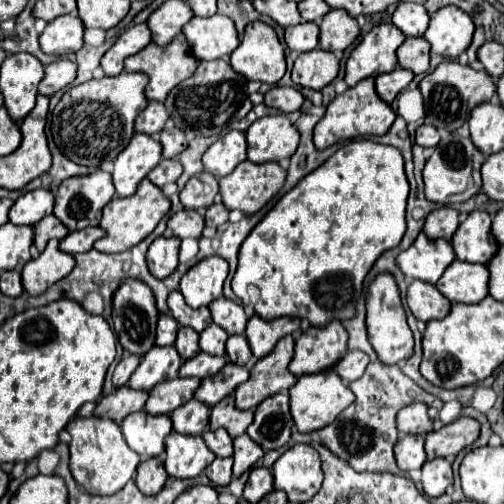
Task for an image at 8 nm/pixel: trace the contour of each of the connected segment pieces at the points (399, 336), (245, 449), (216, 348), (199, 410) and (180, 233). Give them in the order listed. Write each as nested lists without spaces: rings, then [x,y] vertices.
[[[381,273],[375,277],[375,281],[369,285],[369,295],[365,305],[367,305],[367,333],[379,361],[385,365],[399,365],[407,361],[413,355],[413,333],[407,325],[405,309],[401,305],[399,289],[393,275]]]
[[[241,435],[235,439],[235,465],[233,465],[233,475],[239,477],[241,473],[245,473],[247,469],[251,469],[255,465],[257,459],[263,457],[263,449],[249,437],[249,435]]]
[[[209,325],[199,339],[201,351],[209,353],[209,355],[225,355],[225,341],[227,341],[227,333],[219,327],[219,325]]]
[[[191,399],[171,413],[171,421],[177,433],[201,435],[209,423],[209,407],[197,399]]]
[[[181,209],[177,213],[173,213],[167,221],[167,227],[173,231],[175,237],[185,239],[185,237],[201,237],[201,231],[205,227],[203,217],[197,211],[189,211],[189,209]]]

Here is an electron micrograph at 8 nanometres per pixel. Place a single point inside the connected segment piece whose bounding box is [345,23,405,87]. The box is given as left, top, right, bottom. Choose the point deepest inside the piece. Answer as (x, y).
(375, 54)

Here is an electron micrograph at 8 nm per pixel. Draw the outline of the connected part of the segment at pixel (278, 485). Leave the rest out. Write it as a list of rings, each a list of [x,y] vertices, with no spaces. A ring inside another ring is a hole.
[[[305,443],[287,449],[273,465],[275,489],[287,493],[289,501],[305,503],[309,501],[323,483],[323,471],[319,453]]]

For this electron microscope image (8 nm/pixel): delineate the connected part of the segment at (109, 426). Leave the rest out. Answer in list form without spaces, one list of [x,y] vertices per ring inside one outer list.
[[[75,417],[67,427],[71,433],[71,461],[69,469],[77,485],[81,485],[91,495],[113,495],[117,493],[135,473],[139,465],[139,455],[129,449],[129,445],[123,439],[123,433],[115,421],[101,419],[101,417]]]

